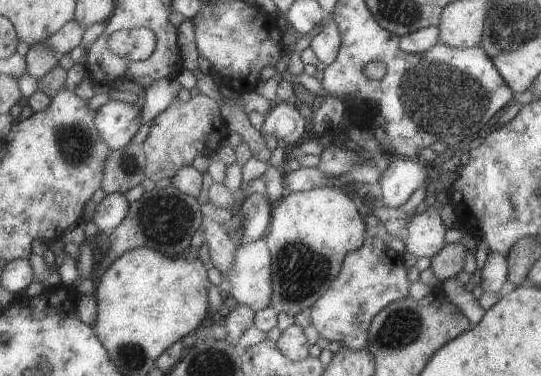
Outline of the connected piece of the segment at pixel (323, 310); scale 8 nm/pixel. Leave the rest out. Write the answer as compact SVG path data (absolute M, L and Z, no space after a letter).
M375 236L367 237L358 250L345 254L340 270L331 285L320 298L311 306L311 325L317 330L320 337L328 342L338 342L340 347L353 351L367 348L367 330L376 313L389 302L403 299L408 294L411 282L406 277L407 268L402 263L402 257L396 251L389 249L384 242Z

